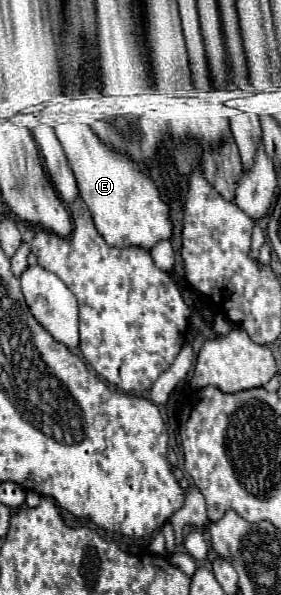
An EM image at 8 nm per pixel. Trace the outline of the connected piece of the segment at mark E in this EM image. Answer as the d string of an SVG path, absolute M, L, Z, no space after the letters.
M83 123L59 125L55 127L55 133L71 161L79 195L87 203L95 227L111 247L141 247L149 251L159 241L173 237L169 205L161 199L153 179L145 175L131 157L107 147L89 125Z

